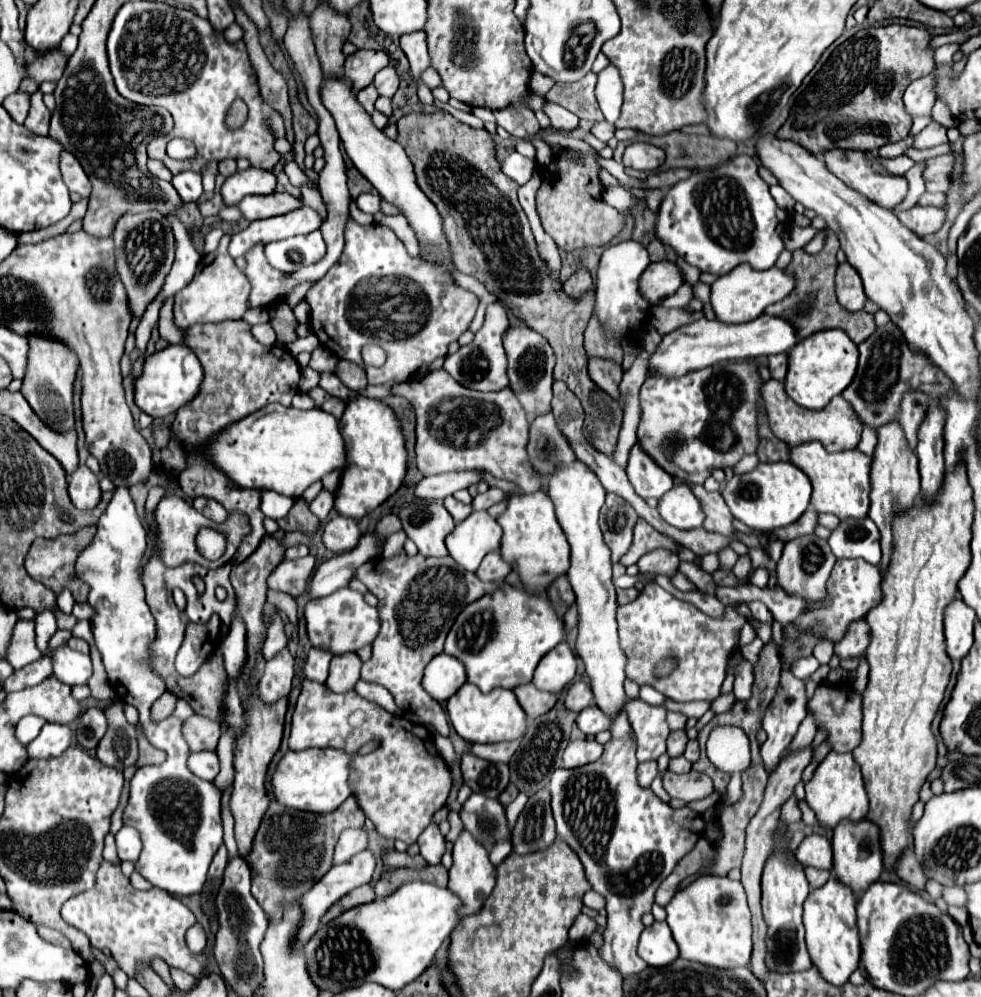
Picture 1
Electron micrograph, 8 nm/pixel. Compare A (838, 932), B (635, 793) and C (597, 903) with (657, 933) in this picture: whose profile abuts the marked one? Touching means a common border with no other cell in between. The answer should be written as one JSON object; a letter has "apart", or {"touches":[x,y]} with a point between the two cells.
{"A":"apart","B":{"touches":[637,951]},"C":"apart"}

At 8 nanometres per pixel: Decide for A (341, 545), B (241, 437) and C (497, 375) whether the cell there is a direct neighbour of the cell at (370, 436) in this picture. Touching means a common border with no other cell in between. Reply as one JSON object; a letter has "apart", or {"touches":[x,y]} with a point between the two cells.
{"A":{"touches":[348,515]},"B":{"touches":[346,444]},"C":"apart"}

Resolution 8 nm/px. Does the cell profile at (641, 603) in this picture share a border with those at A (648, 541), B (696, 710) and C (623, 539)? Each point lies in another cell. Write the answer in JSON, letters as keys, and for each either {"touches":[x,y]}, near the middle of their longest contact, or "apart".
{"A":"apart","B":{"touches":[687,701]},"C":"apart"}

